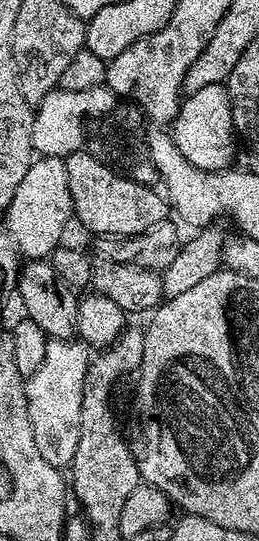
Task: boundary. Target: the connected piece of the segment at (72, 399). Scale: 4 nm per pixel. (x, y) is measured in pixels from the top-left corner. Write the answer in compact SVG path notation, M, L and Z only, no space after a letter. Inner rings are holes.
M75 338L49 339L46 357L34 374L27 376L24 388L34 441L50 465L64 469L71 464L74 449L78 449L78 433L82 421L82 389L86 381L90 351Z

